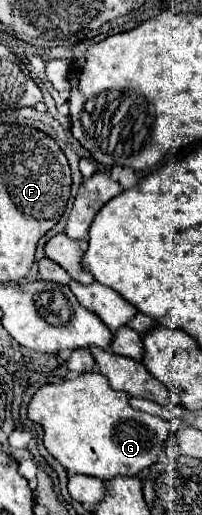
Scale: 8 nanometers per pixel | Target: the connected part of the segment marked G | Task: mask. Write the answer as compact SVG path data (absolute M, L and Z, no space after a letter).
M99 371L81 373L75 379L65 379L57 385L39 387L27 407L27 417L43 427L45 449L67 469L67 473L93 475L103 481L117 475L137 475L139 471L151 467L151 463L165 455L167 437L173 435L169 421L135 411L129 405L129 395L125 391L111 389L109 379Z

